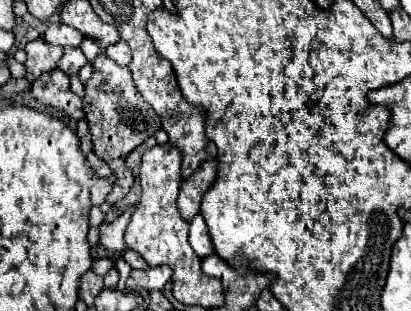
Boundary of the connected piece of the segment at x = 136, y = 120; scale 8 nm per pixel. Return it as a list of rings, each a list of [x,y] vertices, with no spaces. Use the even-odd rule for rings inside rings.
[[[105,54],[97,56],[97,60],[93,62],[93,76],[85,82],[83,110],[89,122],[89,130],[91,130],[93,152],[101,160],[105,160],[111,172],[115,174],[115,186],[107,196],[107,202],[113,206],[129,192],[133,184],[133,174],[125,166],[127,154],[135,150],[139,144],[143,144],[147,138],[151,138],[157,130],[161,130],[161,118],[137,92],[131,80],[129,68],[115,64]]]

